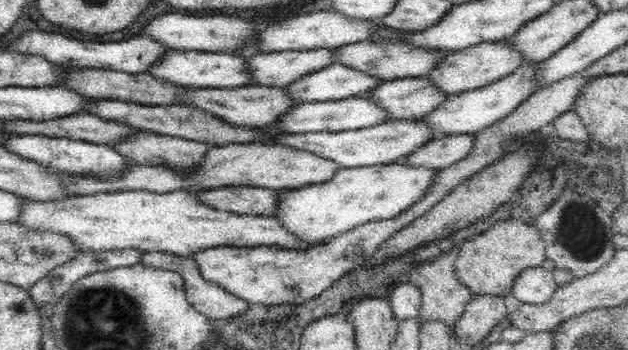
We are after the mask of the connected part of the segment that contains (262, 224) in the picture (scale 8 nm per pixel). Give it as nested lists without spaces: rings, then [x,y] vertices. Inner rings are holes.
[[[145,189],[134,191],[112,190],[111,192],[72,196],[64,201],[39,202],[29,200],[28,203],[23,205],[21,216],[17,222],[32,229],[49,229],[56,233],[65,233],[73,241],[76,241],[76,244],[80,244],[84,252],[111,252],[136,248],[144,250],[144,252],[172,253],[182,257],[218,247],[248,247],[254,249],[254,247],[264,246],[278,247],[289,251],[308,251],[312,247],[326,245],[327,241],[333,238],[326,237],[326,239],[316,239],[316,241],[304,241],[296,237],[289,229],[286,229],[282,225],[282,221],[275,216],[222,211],[202,203],[196,193],[184,189],[176,189],[176,191],[168,191],[168,193],[156,193]]]

